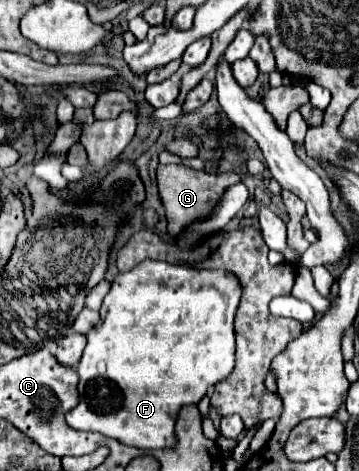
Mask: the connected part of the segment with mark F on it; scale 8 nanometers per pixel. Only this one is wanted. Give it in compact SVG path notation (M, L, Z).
M146 260L132 268L130 272L122 272L114 278L110 292L106 294L100 314L106 314L104 320L94 326L94 330L88 332L88 344L84 348L84 356L78 366L80 382L78 382L78 392L80 392L80 402L76 408L72 408L66 414L66 422L84 432L98 432L108 438L116 438L124 446L134 446L134 448L148 448L148 450L162 450L162 448L172 448L176 444L176 418L178 410L186 404L198 404L210 388L214 388L218 382L224 382L234 366L236 366L236 340L234 340L234 316L238 310L238 302L242 296L242 286L238 286L238 278L226 270L196 269L186 268L186 266L176 266L160 260Z

